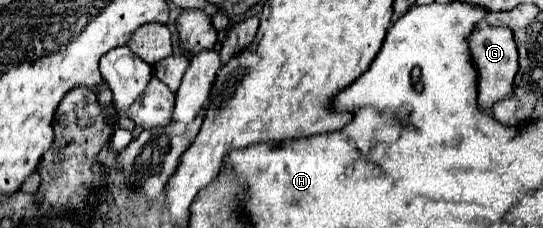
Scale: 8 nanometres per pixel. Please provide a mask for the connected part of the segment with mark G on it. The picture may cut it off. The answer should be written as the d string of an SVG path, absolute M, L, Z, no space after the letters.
M475 28L469 36L469 50L473 64L477 68L477 78L485 78L485 110L497 102L507 98L513 92L513 78L517 74L517 48L513 42L511 28Z

